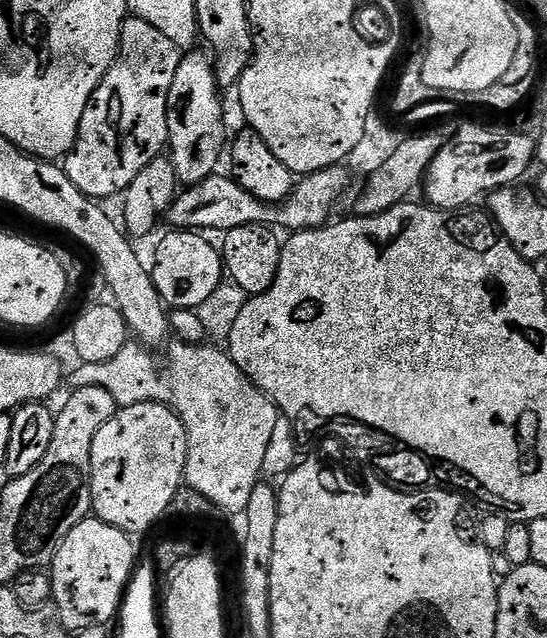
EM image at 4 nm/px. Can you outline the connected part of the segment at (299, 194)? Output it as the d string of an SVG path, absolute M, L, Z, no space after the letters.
M339 166L327 167L321 171L315 171L313 175L305 175L293 186L292 192L287 195L280 203L267 203L254 193L242 189L242 185L227 174L217 173L206 177L206 181L193 183L185 186L177 194L176 200L172 202L166 216L167 222L172 222L171 226L176 229L208 229L204 227L213 227L219 233L227 233L230 229L238 229L238 225L258 225L261 223L264 227L281 229L285 227L285 232L295 233L306 231L310 227L325 226L333 218L332 210L340 203L340 194L344 191L344 175L340 172Z

